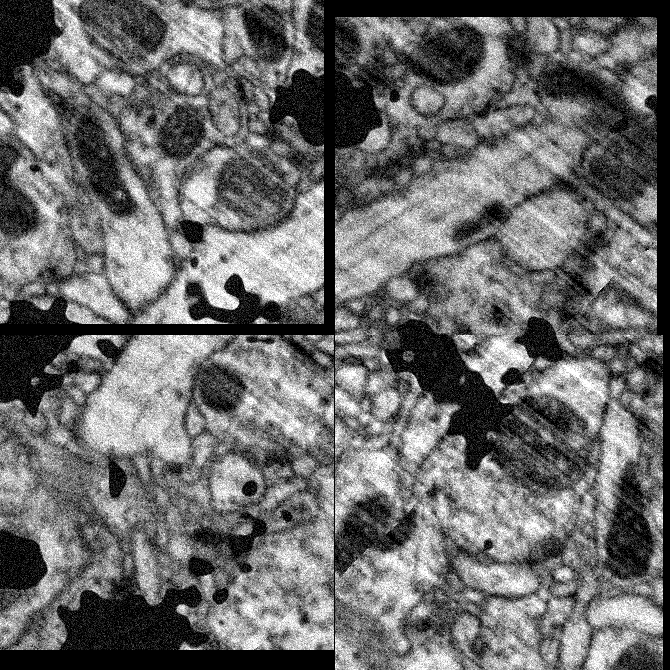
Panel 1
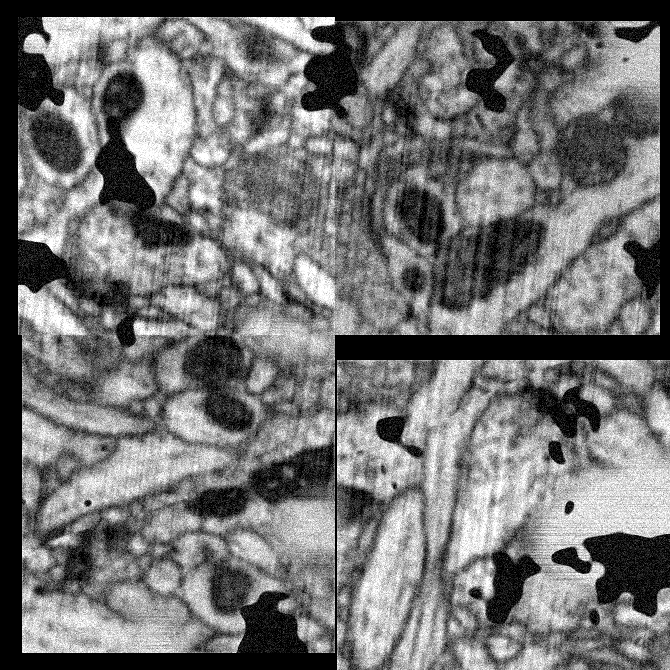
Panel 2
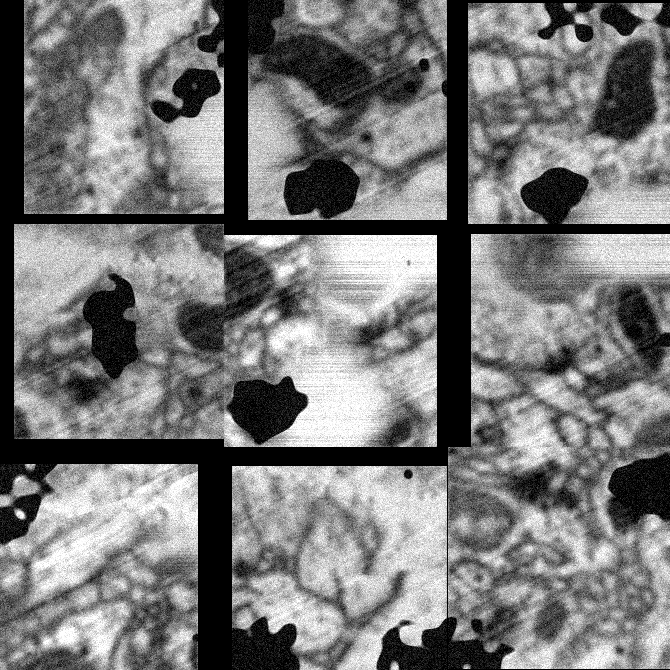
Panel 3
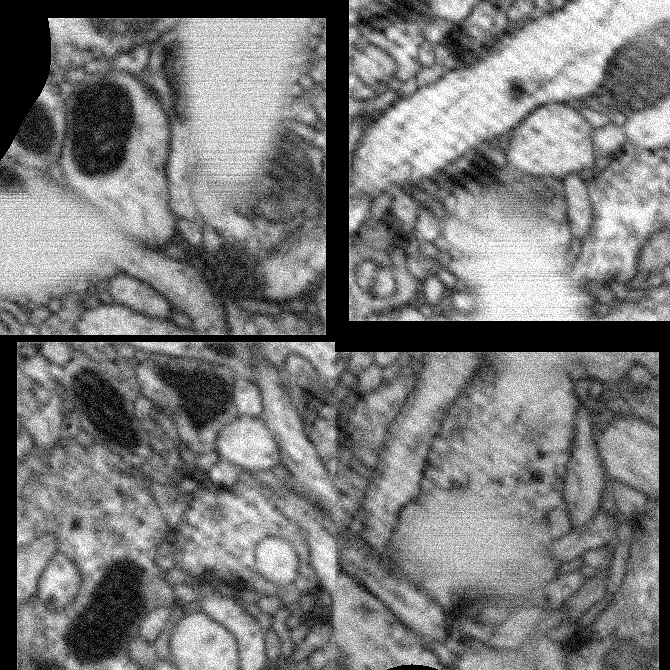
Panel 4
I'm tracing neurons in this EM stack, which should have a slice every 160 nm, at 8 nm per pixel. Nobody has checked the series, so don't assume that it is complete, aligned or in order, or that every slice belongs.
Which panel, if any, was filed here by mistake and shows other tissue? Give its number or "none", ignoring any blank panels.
none

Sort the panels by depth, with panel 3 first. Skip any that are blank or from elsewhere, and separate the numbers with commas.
3, 1, 4, 2

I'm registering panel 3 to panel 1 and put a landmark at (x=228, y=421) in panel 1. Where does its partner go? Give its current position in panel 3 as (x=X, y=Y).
(x=477, y=15)

